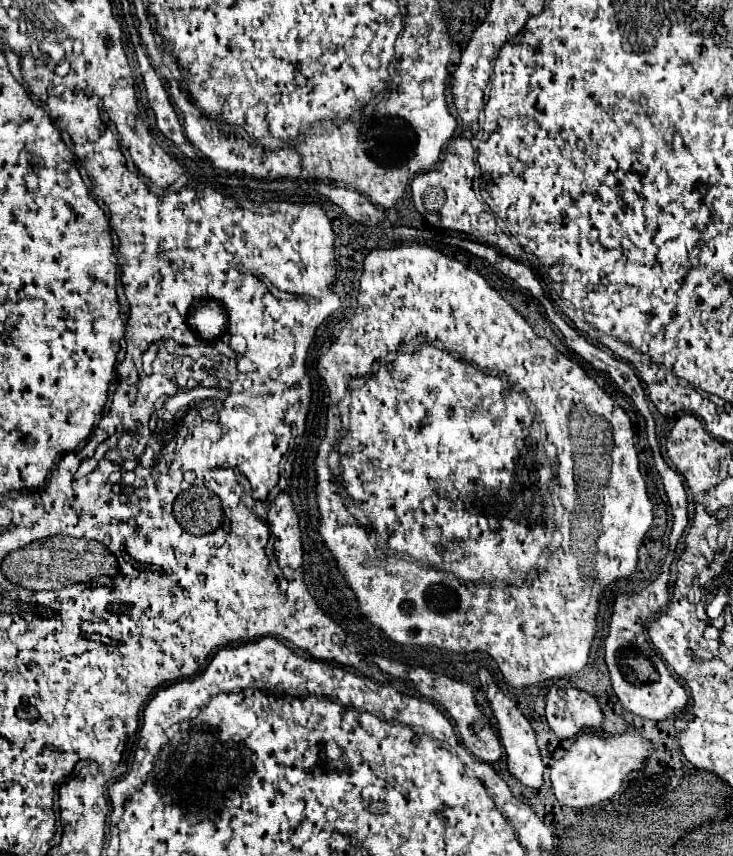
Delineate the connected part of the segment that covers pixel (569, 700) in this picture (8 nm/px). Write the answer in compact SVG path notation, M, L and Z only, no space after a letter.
M550 686L546 698L546 720L560 740L578 738L582 732L600 730L604 712L594 696L578 688Z

